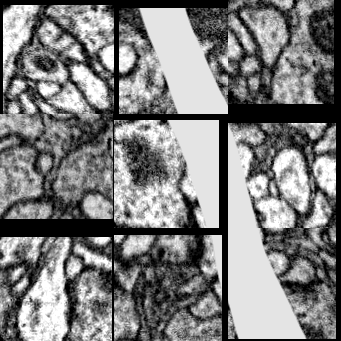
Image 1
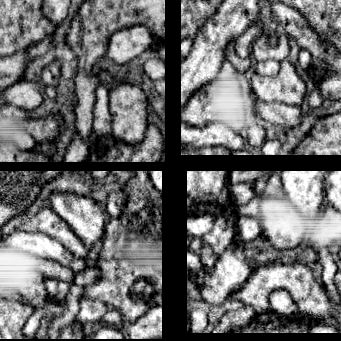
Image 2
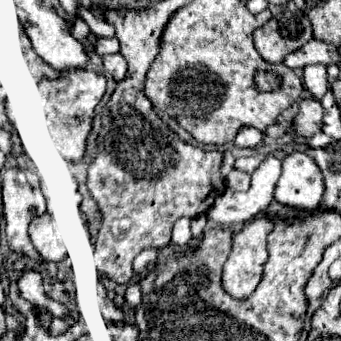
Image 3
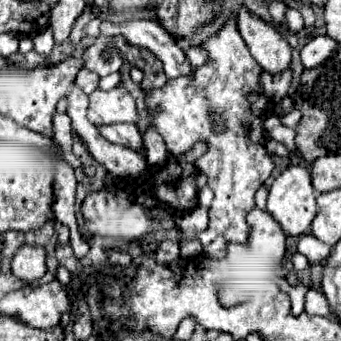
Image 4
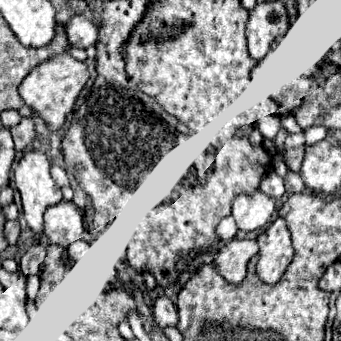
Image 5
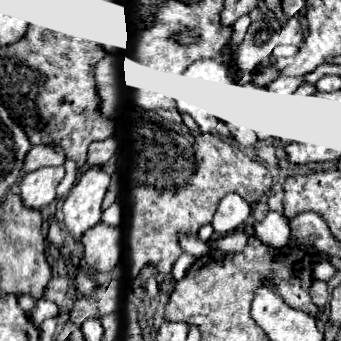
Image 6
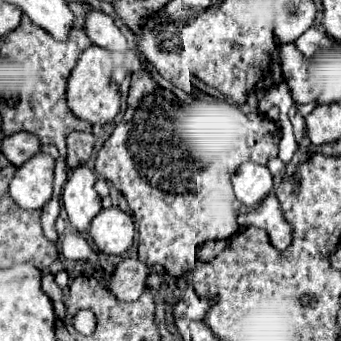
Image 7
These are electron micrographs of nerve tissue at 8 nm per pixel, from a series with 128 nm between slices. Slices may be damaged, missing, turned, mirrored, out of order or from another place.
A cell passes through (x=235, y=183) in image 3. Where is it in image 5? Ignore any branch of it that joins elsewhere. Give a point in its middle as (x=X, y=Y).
(x=272, y=185)

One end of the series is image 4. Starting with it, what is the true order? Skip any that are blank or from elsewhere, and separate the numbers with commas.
4, 2, 1, 6, 7, 5, 3

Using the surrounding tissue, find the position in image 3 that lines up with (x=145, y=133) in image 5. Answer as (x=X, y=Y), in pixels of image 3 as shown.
(x=161, y=137)

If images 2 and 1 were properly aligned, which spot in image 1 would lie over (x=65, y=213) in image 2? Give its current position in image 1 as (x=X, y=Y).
(x=241, y=14)

